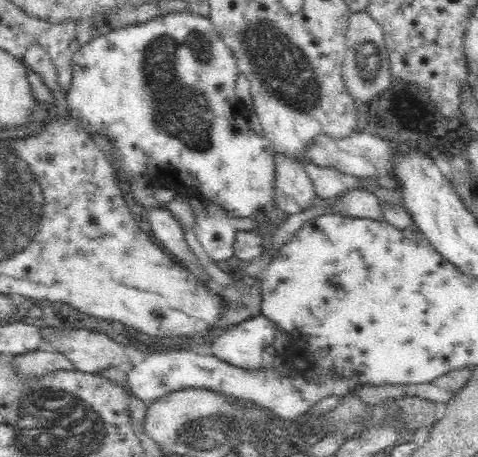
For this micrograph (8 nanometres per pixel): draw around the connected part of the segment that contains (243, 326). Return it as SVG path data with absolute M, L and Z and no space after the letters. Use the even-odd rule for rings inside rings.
M262 316L220 329L209 350L219 359L248 369L266 365L265 348L273 343L275 326Z

